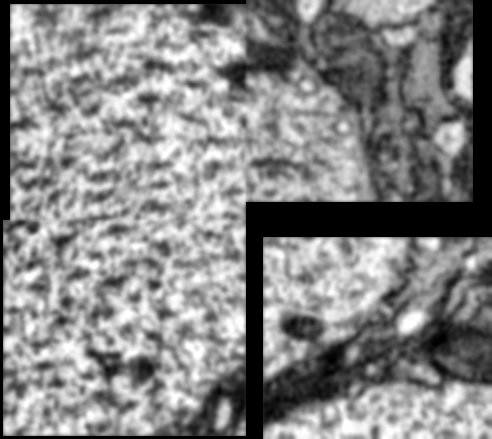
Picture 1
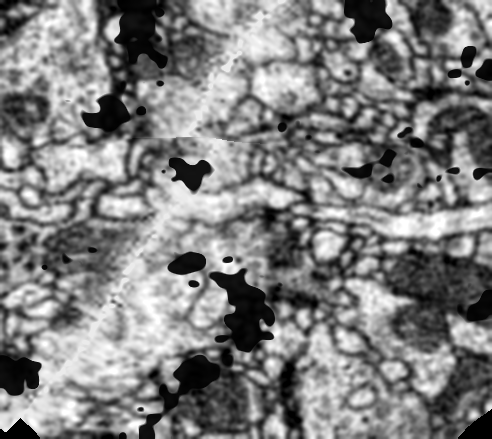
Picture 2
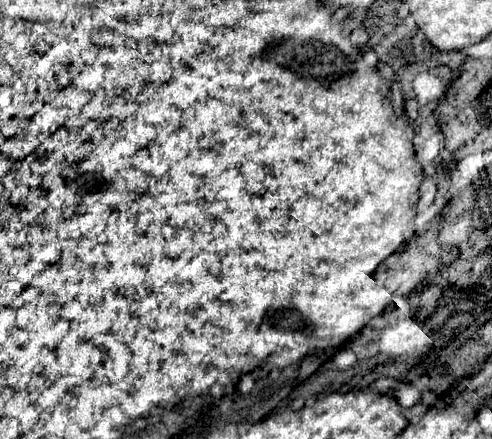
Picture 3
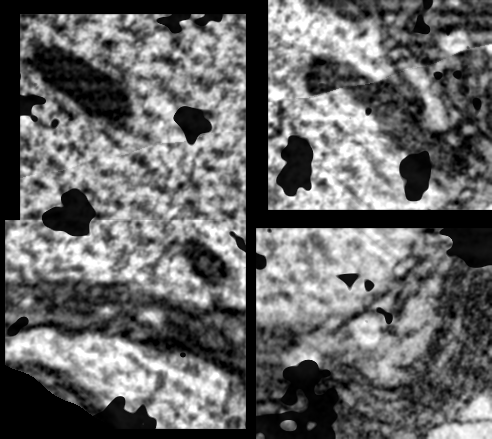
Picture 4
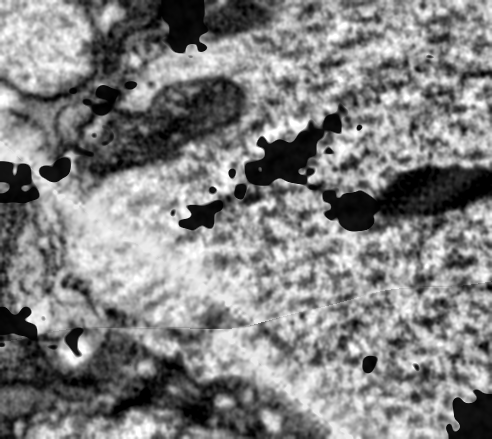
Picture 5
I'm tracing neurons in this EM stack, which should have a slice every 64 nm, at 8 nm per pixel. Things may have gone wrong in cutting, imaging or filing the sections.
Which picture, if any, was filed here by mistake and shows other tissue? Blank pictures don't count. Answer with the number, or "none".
2

